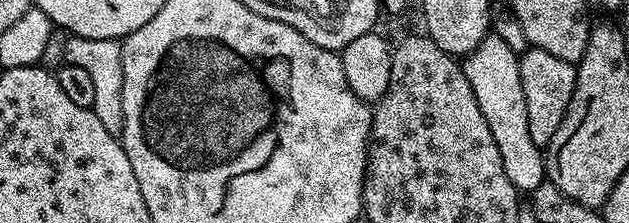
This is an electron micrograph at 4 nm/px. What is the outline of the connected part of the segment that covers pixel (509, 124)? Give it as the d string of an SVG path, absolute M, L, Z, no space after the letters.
M492 33L485 36L485 40L464 56L463 66L465 76L471 85L471 93L475 93L475 101L479 101L479 109L483 109L483 117L487 117L487 125L491 129L491 137L495 137L495 145L499 145L499 157L503 157L503 169L511 185L517 187L518 192L532 193L539 184L546 182L545 157L542 148L531 141L531 129L527 125L527 101L523 97L523 81L521 80L521 61L518 52L503 41L503 37Z

